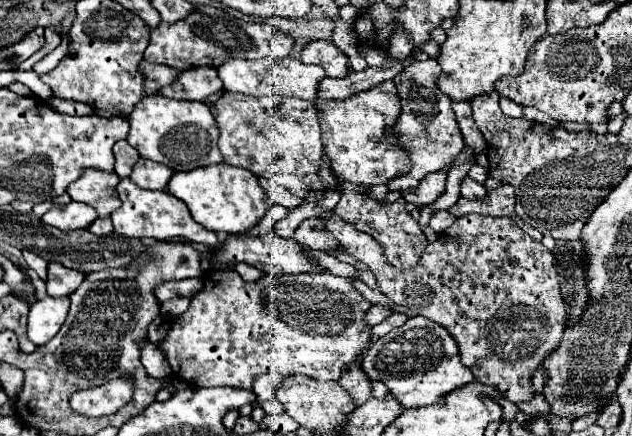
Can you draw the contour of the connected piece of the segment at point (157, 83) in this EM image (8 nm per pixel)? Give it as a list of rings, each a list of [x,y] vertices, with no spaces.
[[[141,63],[141,69],[145,69],[145,77],[149,77],[149,95],[157,93],[163,85],[169,85],[177,79],[177,69],[169,69],[167,65],[153,65],[153,63]]]

